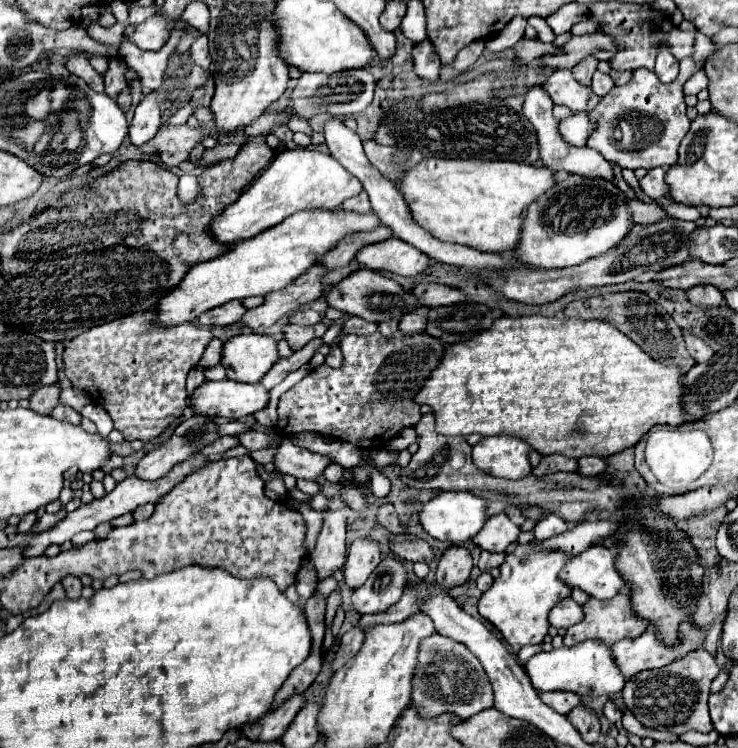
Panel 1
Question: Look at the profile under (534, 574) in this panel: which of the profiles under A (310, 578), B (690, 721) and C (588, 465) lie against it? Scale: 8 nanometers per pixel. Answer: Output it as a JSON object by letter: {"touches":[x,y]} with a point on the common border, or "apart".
{"A":"apart","B":"apart","C":"apart"}

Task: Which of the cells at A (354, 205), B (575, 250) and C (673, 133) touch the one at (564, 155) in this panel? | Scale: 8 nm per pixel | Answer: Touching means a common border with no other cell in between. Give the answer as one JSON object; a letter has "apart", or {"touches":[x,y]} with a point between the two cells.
{"A":"apart","B":{"touches":[592,177]},"C":{"touches":[599,152]}}

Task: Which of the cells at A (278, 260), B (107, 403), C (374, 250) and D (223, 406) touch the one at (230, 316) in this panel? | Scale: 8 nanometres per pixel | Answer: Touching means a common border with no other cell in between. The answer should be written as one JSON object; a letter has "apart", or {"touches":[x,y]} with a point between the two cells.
{"A":{"touches":[217,306]},"B":{"touches":[201,325]},"C":"apart","D":"apart"}

